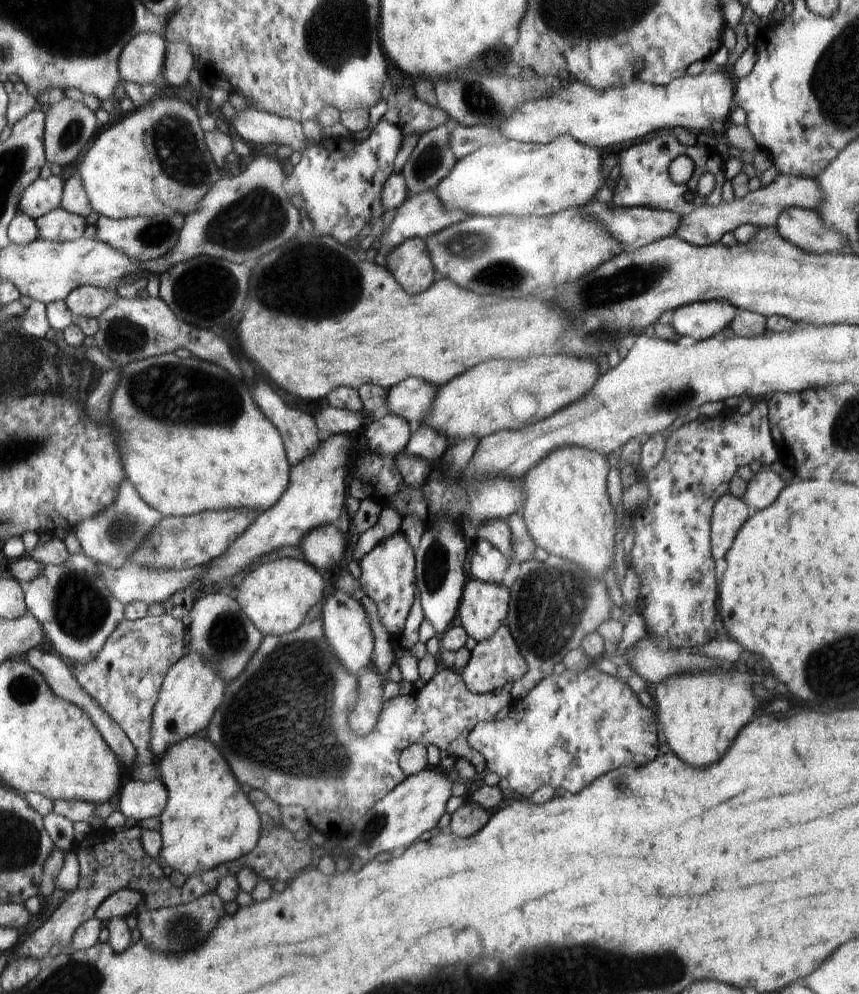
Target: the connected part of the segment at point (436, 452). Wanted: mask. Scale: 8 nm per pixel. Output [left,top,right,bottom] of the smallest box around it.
[405,423,449,464]

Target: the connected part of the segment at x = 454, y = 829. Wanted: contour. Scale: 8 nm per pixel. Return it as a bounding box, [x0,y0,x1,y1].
[450,804,491,837]

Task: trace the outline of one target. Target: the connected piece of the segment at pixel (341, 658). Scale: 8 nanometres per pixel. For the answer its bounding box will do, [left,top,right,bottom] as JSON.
[321,590,374,674]

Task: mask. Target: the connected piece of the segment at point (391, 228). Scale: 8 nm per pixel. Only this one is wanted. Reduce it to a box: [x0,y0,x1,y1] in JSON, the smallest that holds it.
[380,189,468,254]

